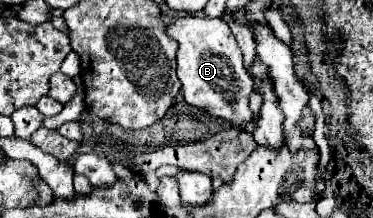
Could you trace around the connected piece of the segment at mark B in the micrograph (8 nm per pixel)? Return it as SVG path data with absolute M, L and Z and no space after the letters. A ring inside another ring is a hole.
M184 16L176 18L166 32L180 44L178 78L182 82L184 100L208 116L220 118L238 130L244 130L248 124L252 124L254 112L248 106L252 80L246 74L242 50L238 48L228 24L222 18L210 20L206 16Z

